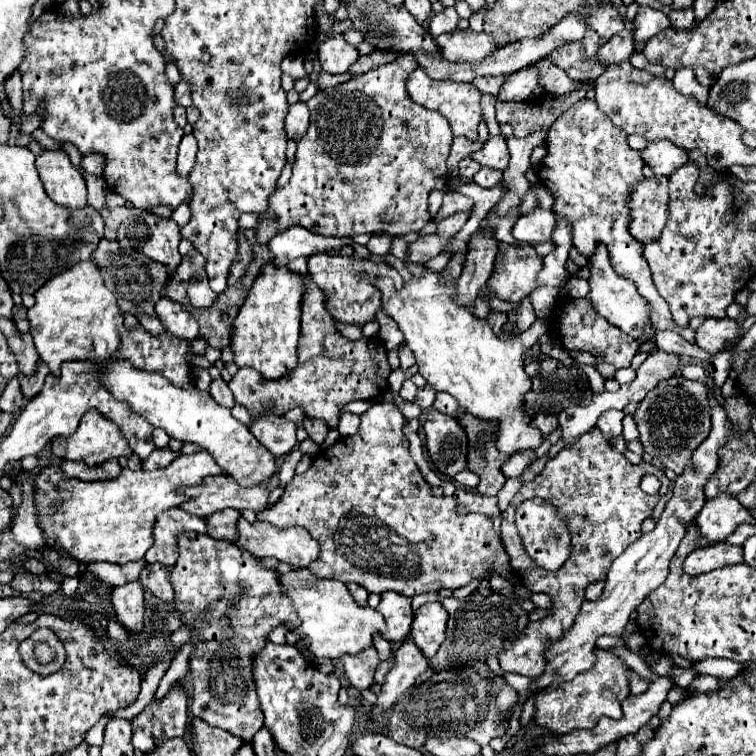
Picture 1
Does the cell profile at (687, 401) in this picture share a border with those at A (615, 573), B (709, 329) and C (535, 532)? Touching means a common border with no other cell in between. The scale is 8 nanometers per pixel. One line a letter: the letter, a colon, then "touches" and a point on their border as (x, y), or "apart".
A: touches (702, 442)
B: apart
C: apart

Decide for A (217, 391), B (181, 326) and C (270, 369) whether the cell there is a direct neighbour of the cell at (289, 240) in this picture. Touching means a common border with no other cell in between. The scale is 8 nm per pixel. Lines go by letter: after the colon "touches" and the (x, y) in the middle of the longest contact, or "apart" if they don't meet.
A: apart
B: apart
C: touches (278, 265)

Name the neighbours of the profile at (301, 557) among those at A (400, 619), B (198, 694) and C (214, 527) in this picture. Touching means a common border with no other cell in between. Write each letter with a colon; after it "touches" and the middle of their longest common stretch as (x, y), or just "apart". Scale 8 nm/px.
A: apart
B: touches (244, 548)
C: touches (235, 529)

